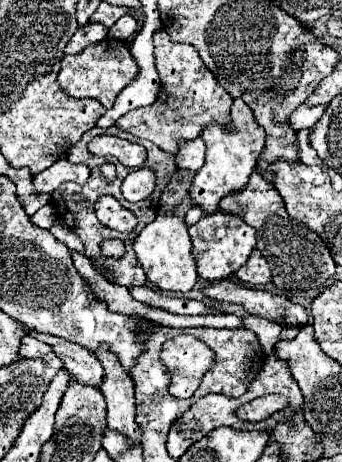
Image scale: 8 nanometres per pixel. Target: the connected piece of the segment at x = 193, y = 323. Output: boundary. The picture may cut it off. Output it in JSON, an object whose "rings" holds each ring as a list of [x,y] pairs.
{"rings":[[[73,253],[73,263],[75,263],[75,269],[77,269],[77,273],[85,279],[85,283],[91,287],[91,293],[95,295],[95,299],[99,299],[99,301],[103,301],[105,305],[107,305],[107,309],[109,311],[113,311],[113,313],[121,313],[121,315],[127,315],[127,317],[143,317],[143,319],[149,319],[149,321],[153,321],[155,325],[169,325],[169,327],[229,327],[229,329],[243,329],[245,325],[243,325],[243,319],[241,317],[237,317],[237,315],[223,315],[223,313],[219,313],[219,315],[199,315],[199,317],[185,317],[185,315],[173,315],[173,313],[167,313],[167,311],[161,311],[161,309],[153,309],[153,307],[147,307],[147,305],[143,305],[143,303],[139,303],[139,301],[135,301],[131,295],[129,295],[129,291],[127,291],[127,287],[121,287],[121,285],[111,285],[93,265],[91,265],[91,261],[85,257],[85,255],[81,255],[81,253]]]}

